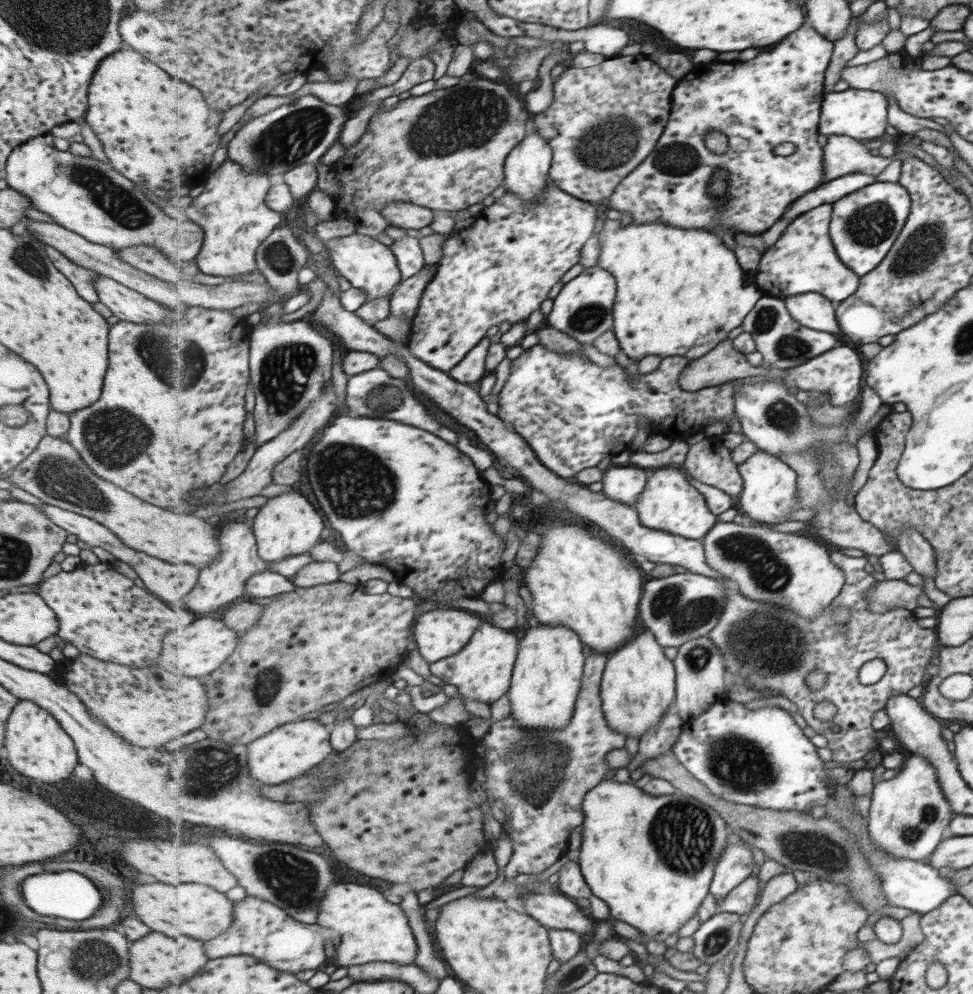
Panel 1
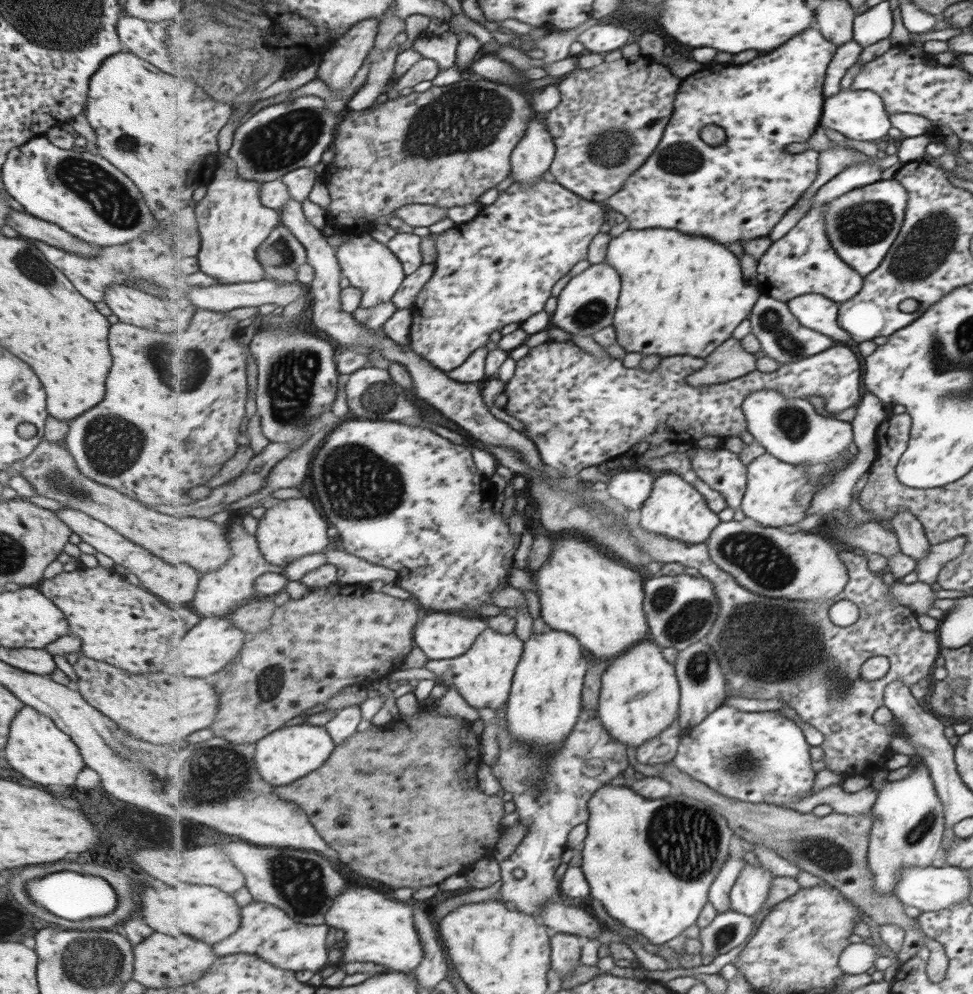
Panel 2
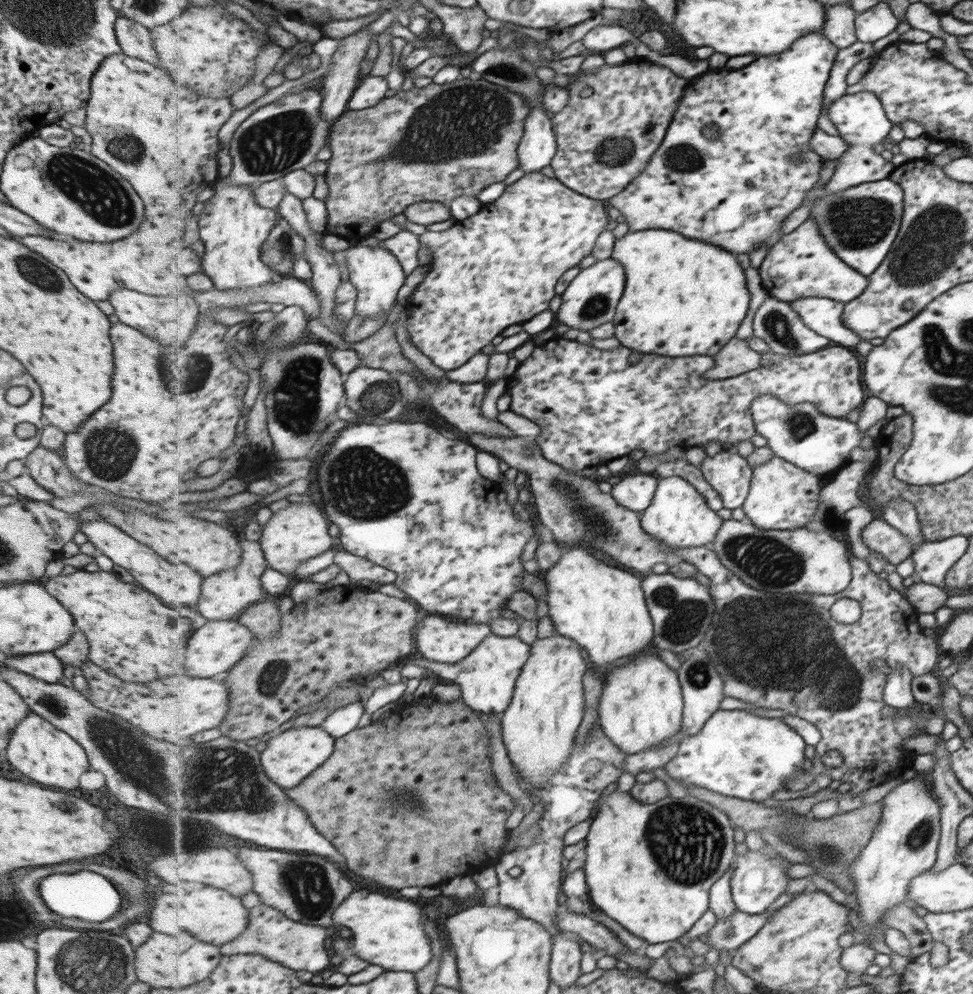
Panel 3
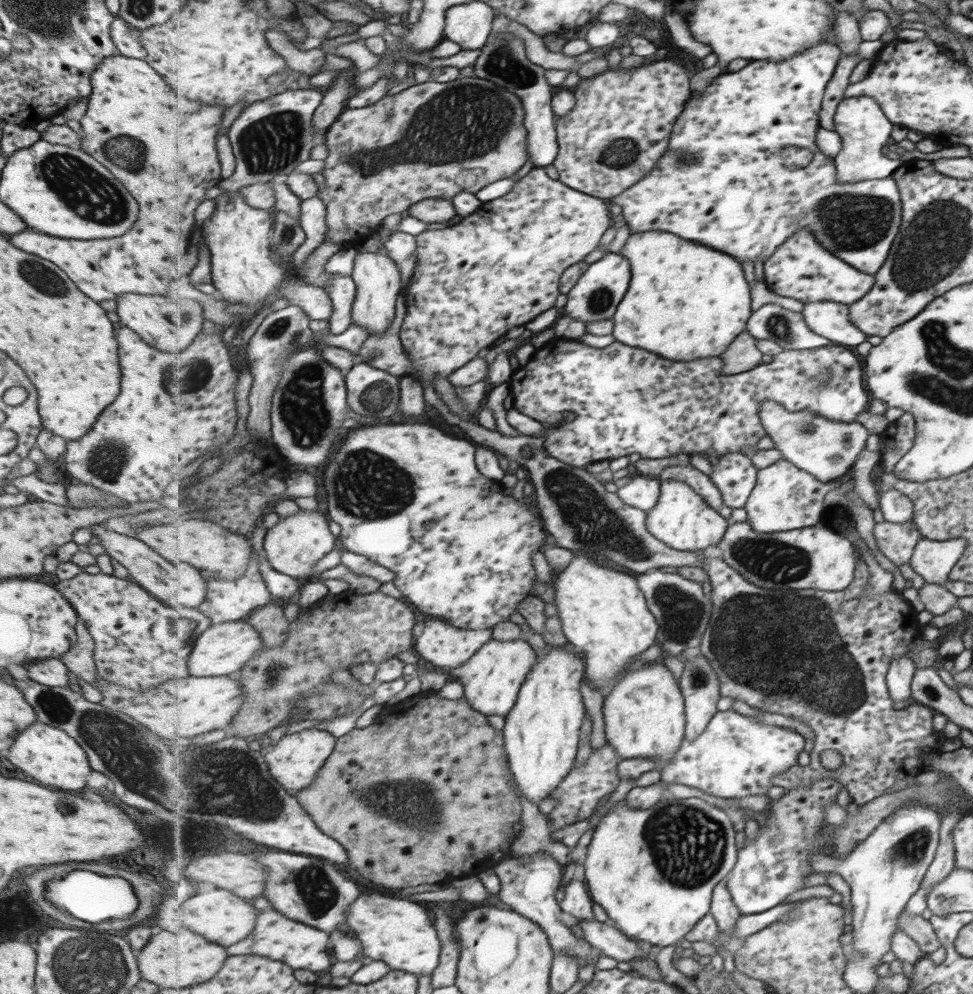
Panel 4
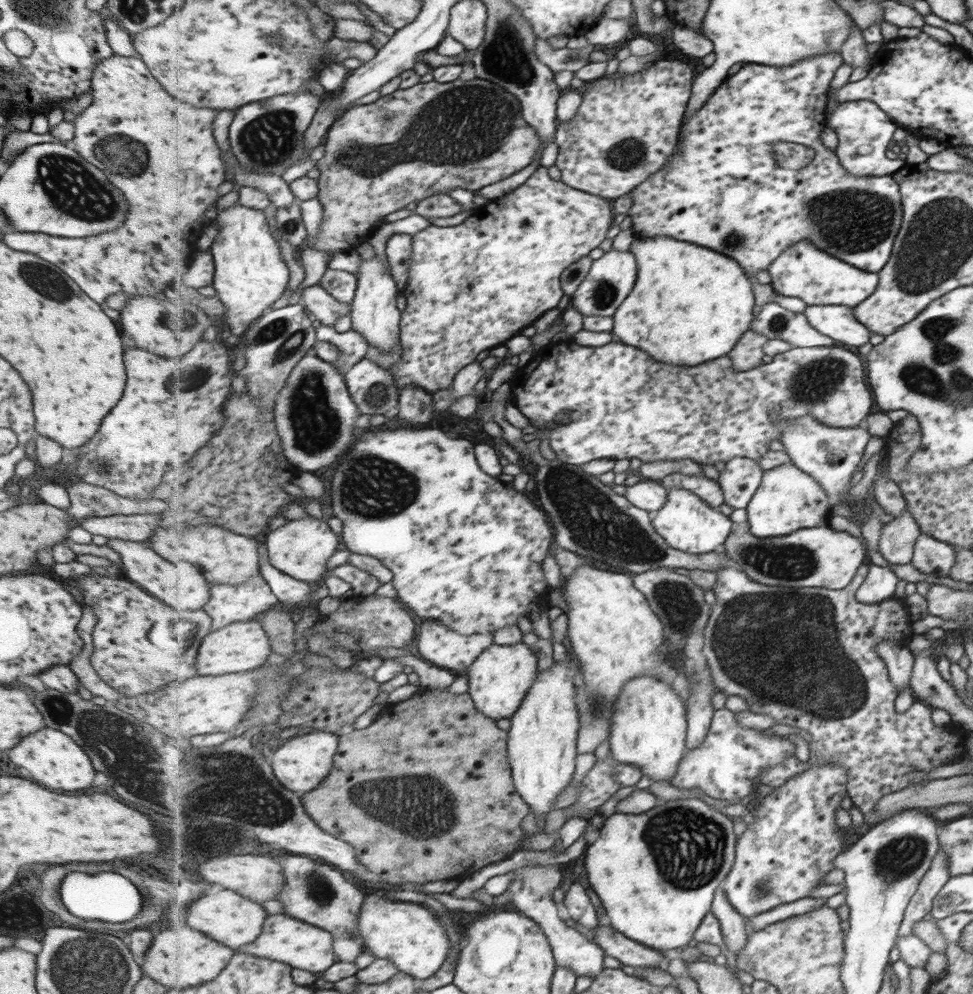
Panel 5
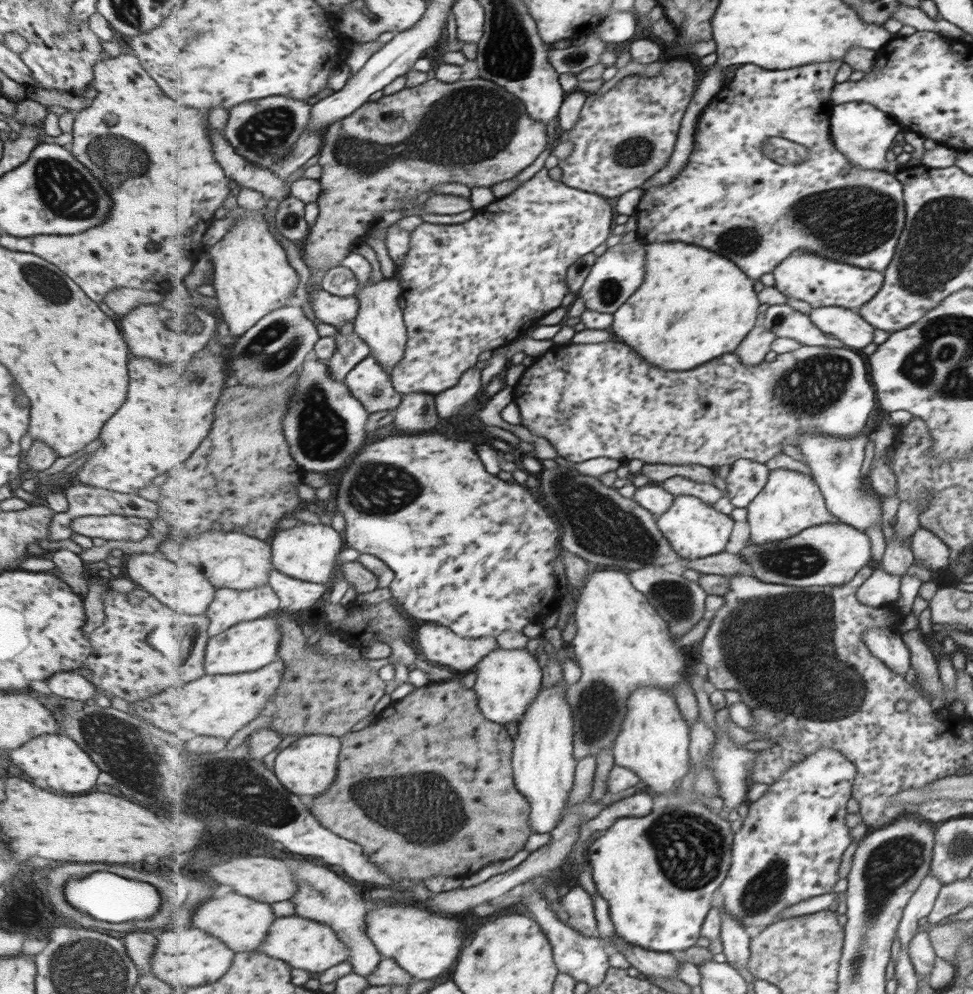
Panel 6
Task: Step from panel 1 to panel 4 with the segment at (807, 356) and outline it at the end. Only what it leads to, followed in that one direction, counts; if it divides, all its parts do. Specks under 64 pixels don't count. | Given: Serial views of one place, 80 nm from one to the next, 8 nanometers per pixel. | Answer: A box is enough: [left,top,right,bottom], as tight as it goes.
[747,303,831,351]

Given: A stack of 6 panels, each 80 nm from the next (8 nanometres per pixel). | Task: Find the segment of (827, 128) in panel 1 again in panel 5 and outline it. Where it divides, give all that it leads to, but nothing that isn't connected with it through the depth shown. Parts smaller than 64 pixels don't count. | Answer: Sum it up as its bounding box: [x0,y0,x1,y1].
[827,100,905,176]

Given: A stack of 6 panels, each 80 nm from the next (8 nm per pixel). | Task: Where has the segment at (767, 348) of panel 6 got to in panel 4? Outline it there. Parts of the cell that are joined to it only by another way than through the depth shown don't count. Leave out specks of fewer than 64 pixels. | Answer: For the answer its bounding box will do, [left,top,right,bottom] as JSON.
[720,331,763,375]

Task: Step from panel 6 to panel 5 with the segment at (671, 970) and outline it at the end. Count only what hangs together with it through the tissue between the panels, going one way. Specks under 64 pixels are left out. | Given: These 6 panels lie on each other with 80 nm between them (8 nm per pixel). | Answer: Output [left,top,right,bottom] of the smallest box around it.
[594,925,669,969]

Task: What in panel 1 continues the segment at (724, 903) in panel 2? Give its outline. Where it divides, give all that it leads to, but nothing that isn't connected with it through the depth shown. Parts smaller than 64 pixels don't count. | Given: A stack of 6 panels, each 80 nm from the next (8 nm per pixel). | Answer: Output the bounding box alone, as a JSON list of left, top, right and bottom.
[710,842,755,904]

